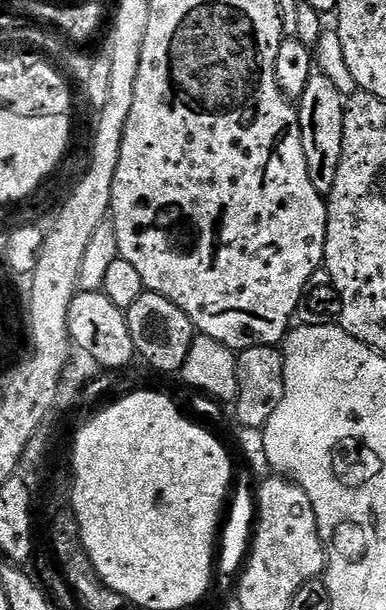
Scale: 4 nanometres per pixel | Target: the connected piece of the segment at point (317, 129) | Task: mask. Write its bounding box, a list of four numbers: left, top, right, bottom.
[298,74,346,194]

